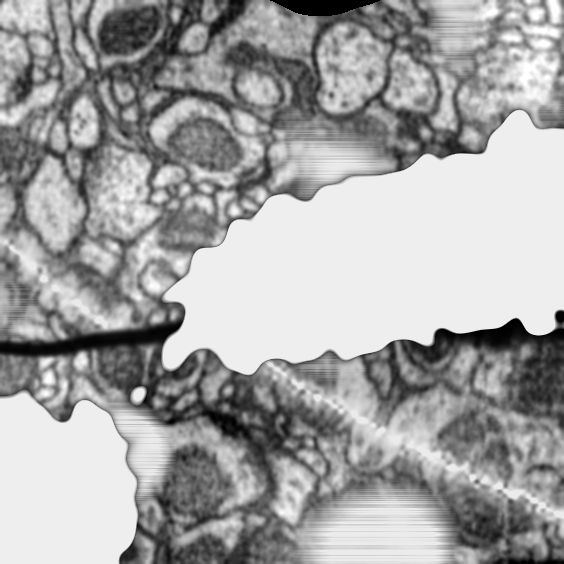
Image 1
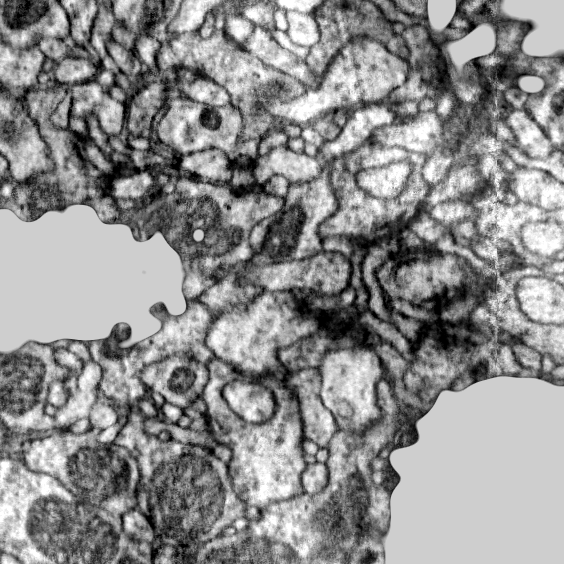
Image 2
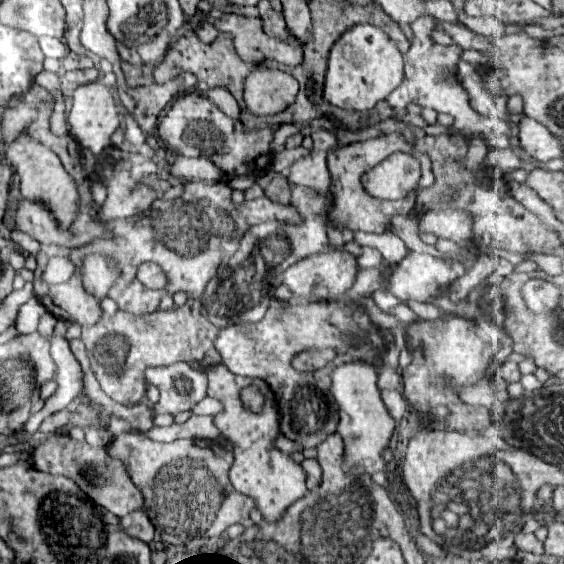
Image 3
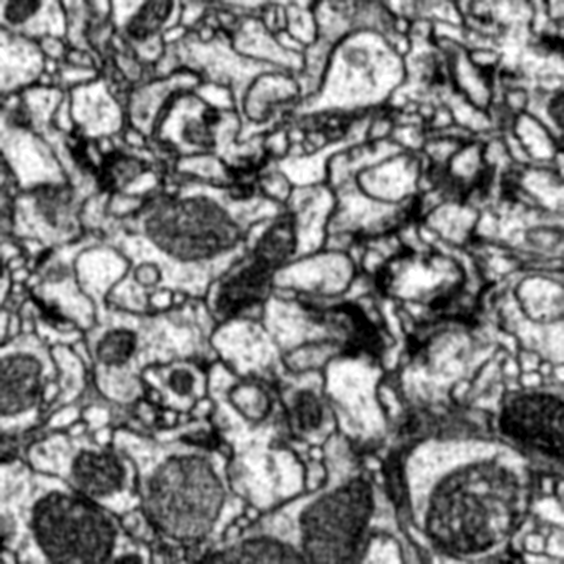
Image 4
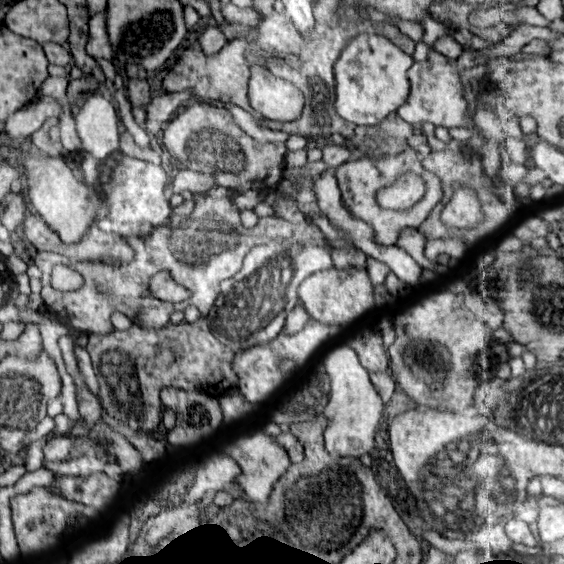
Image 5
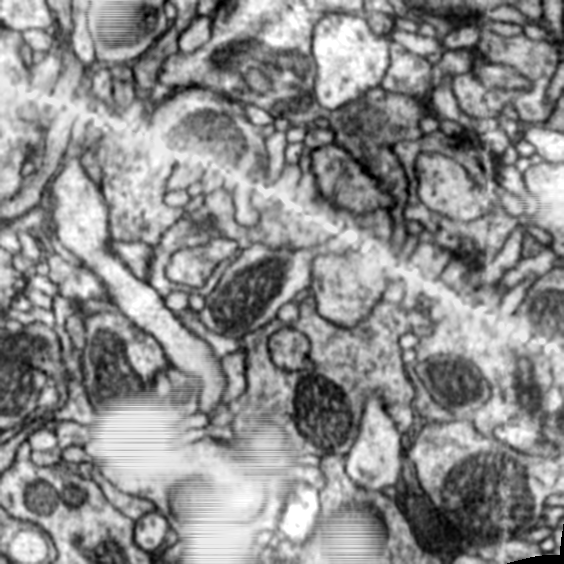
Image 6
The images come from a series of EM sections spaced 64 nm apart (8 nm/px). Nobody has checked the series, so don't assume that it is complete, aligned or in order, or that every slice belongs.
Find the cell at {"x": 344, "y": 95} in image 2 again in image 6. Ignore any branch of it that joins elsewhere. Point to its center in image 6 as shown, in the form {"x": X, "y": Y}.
{"x": 351, "y": 62}

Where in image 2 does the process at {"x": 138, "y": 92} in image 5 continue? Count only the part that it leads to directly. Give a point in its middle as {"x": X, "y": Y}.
{"x": 130, "y": 65}

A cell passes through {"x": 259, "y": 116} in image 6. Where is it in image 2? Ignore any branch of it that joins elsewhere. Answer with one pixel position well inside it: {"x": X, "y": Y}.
{"x": 206, "y": 92}

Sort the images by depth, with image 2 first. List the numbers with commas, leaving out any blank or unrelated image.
2, 4, 3, 5, 1, 6

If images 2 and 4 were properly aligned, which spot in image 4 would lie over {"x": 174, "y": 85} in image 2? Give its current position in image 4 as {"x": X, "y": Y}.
{"x": 174, "y": 85}

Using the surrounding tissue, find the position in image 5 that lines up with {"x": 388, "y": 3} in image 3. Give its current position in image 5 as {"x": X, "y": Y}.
{"x": 396, "y": 16}

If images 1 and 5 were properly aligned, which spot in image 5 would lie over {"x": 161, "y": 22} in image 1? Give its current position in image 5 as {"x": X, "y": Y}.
{"x": 175, "y": 28}

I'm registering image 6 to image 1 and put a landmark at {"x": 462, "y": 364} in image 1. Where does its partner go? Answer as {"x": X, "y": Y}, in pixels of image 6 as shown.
{"x": 484, "y": 414}

